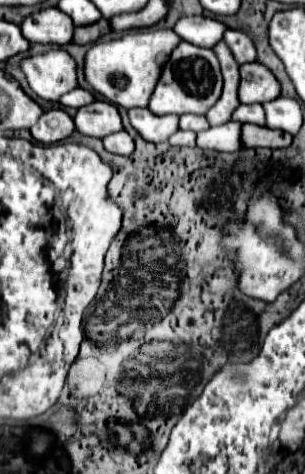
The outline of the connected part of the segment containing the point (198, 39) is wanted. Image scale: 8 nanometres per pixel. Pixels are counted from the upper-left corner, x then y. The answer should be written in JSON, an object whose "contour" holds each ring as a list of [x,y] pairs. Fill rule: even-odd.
{"contour":[[[185,16],[173,28],[185,42],[195,46],[213,48],[225,34],[227,26],[215,18],[207,16]]]}

